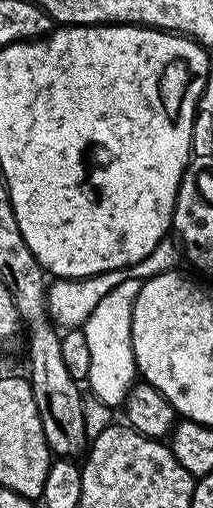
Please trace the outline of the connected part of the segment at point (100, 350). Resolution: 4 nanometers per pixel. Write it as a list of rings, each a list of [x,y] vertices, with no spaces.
[[[136,276],[125,279],[100,300],[95,311],[92,311],[83,324],[87,335],[87,348],[91,351],[91,371],[87,378],[87,389],[89,385],[90,391],[105,405],[124,406],[125,396],[139,377],[133,354],[131,323],[135,299],[141,287],[142,282]]]

